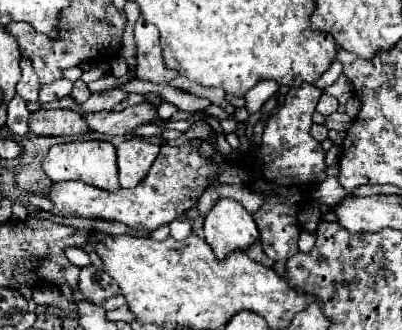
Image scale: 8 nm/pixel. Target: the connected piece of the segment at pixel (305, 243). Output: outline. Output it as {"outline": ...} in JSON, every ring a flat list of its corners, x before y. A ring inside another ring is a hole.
{"outline":[[302,231,302,233,300,233,298,245,300,245,300,251,302,251,302,253,310,251,310,249,314,247,314,243,316,243,316,233,312,233,312,231]]}

